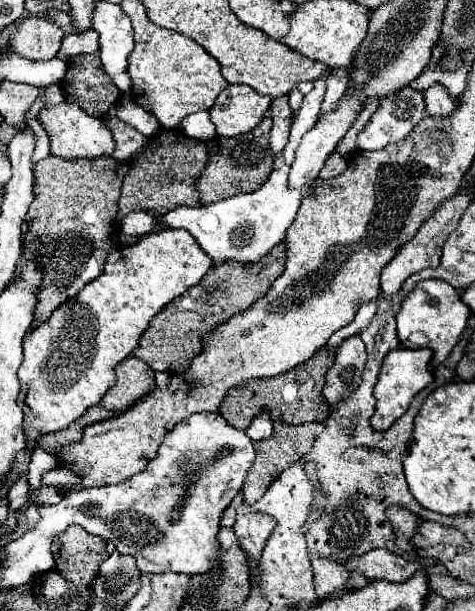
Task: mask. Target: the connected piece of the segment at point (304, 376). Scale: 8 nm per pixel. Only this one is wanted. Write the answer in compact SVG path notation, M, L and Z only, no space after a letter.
M325 346L311 362L303 362L303 366L297 366L295 370L289 370L287 374L279 374L279 378L263 378L263 382L247 382L247 386L239 386L239 390L231 390L227 398L223 398L223 406L219 406L221 416L235 428L247 430L251 420L261 414L263 408L271 412L273 420L283 420L287 424L305 424L305 422L323 422L329 416L329 406L323 398L323 386L325 386L325 372L333 364L333 352L329 352Z

